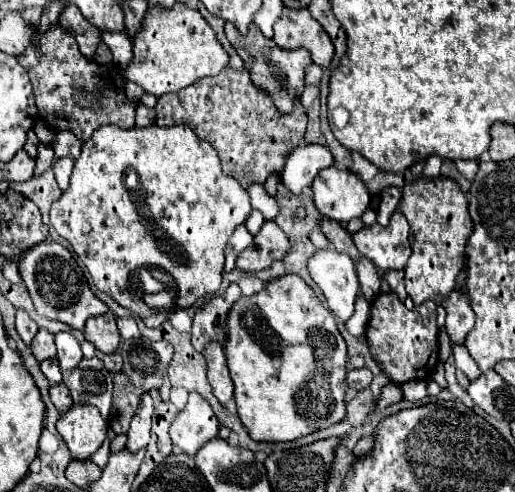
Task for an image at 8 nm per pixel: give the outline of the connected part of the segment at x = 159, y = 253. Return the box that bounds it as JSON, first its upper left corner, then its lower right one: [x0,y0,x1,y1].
[51,126,251,308]

